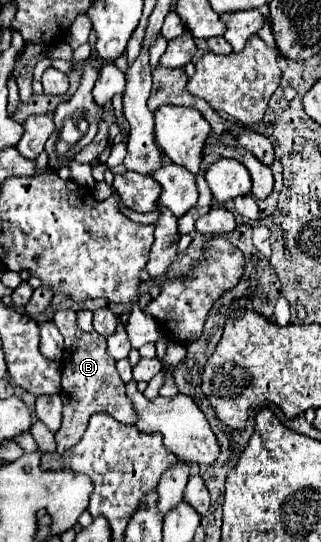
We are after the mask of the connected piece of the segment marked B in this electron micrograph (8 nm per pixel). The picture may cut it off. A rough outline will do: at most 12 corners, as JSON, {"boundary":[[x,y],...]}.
{"boundary":[[56,310],[64,422],[58,452],[106,412],[134,424],[106,338],[82,332],[74,310]]}

